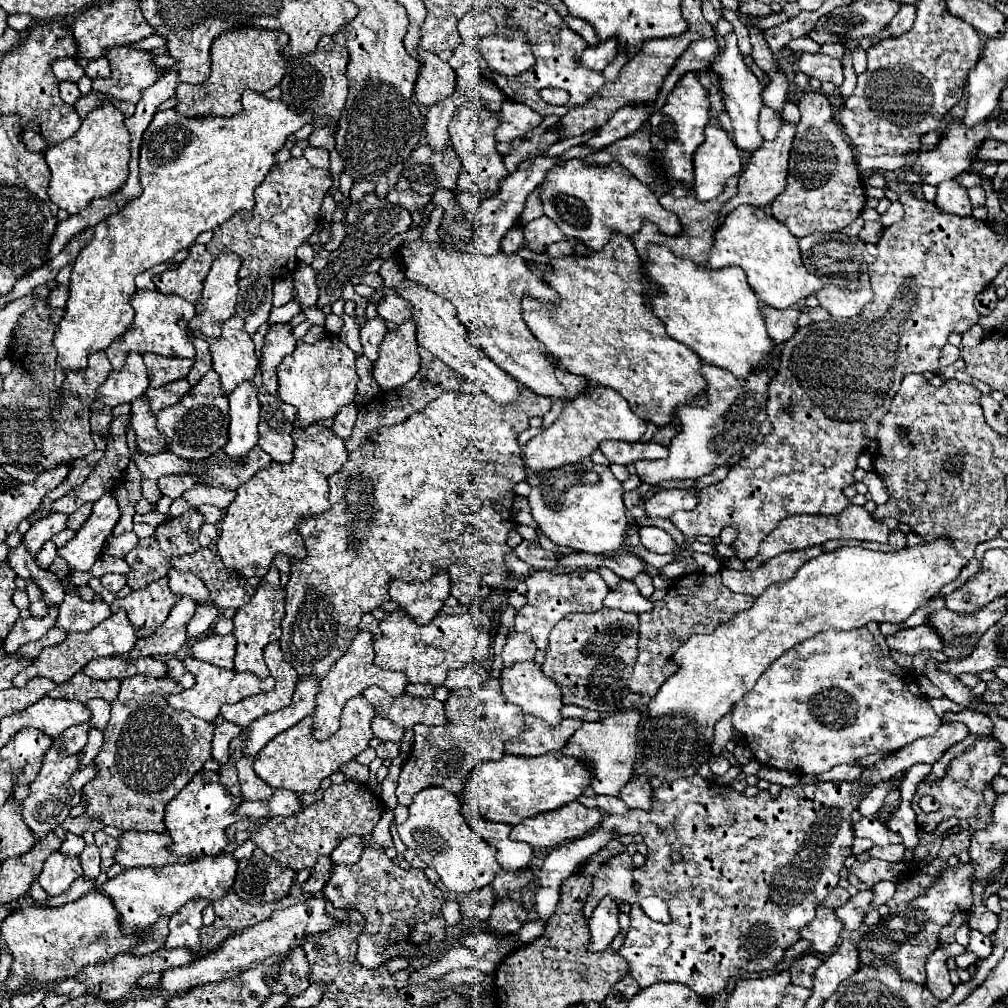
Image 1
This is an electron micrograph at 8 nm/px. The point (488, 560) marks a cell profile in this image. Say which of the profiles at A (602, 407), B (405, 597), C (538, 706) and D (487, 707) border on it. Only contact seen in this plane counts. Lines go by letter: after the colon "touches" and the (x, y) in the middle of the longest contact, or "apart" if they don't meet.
A: touches (524, 459)
B: touches (412, 581)
C: apart
D: apart

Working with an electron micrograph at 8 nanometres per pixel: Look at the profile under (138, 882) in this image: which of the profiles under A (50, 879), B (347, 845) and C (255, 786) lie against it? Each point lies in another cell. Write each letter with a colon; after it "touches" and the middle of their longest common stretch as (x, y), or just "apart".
A: apart
B: apart
C: apart

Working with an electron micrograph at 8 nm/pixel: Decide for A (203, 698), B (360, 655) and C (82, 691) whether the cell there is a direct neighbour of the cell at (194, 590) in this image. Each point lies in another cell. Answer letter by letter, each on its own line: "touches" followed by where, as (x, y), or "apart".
A: apart
B: apart
C: apart

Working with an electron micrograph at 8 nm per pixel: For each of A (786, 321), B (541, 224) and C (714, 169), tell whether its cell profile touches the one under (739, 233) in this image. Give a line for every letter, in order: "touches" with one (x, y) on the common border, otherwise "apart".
A: touches (778, 307)
B: apart
C: apart

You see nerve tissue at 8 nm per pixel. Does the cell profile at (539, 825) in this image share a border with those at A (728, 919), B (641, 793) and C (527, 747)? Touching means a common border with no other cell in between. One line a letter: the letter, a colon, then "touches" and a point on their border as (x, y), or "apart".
A: touches (577, 838)
B: apart
C: apart

